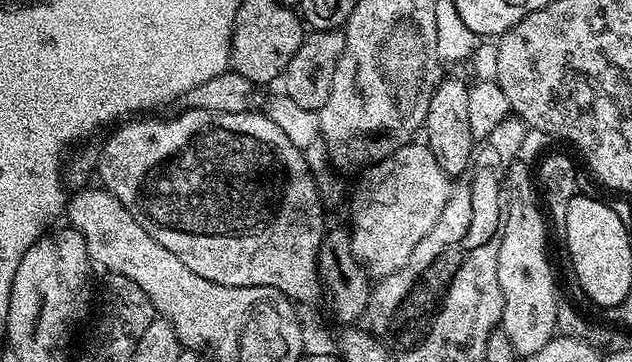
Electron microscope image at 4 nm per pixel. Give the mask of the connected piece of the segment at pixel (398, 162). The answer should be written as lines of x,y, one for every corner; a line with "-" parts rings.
416,145
399,146
388,157
379,159
377,166
369,165
368,175
352,198
352,246
376,280
398,272
410,260
410,252
438,224
442,208
446,208
446,200
452,194
452,182
434,160
432,151
427,145

